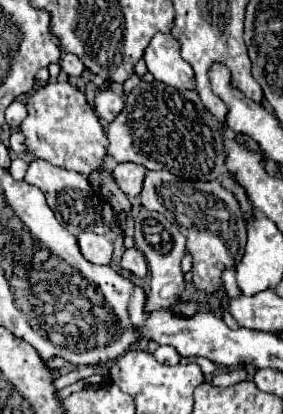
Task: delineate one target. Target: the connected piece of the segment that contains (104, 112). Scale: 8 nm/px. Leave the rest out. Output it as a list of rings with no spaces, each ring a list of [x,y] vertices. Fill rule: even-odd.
[[[103,90],[95,96],[95,112],[99,114],[99,118],[103,118],[107,122],[113,122],[123,106],[125,106],[123,96],[119,96],[111,90]]]

